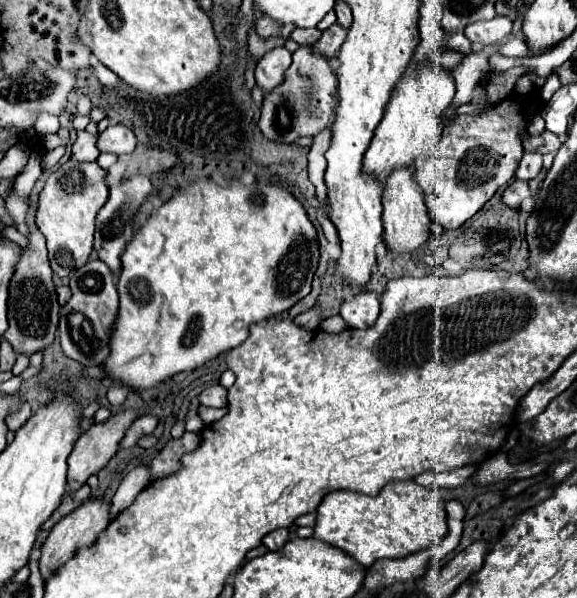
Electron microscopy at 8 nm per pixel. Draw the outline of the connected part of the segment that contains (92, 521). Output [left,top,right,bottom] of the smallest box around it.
[39,498,111,580]

